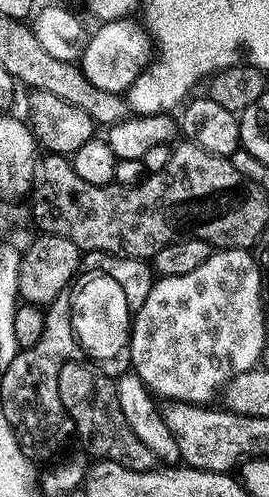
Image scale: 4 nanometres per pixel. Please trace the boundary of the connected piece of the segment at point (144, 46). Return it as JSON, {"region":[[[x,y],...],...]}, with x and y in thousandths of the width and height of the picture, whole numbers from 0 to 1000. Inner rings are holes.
{"region":[[[502,38],[405,40],[361,50],[364,60],[338,66],[323,93],[297,113],[297,139],[316,157],[349,175],[387,181],[394,187],[472,187],[476,179],[506,167],[509,153],[546,137],[572,105],[569,87],[558,82],[546,62],[502,48]]]}

